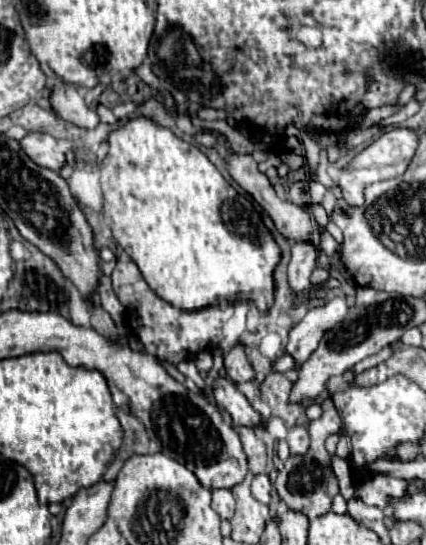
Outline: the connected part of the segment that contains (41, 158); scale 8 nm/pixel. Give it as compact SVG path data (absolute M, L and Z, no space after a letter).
M30 134L20 140L20 146L42 168L60 172L60 168L66 164L66 154L58 150L58 140L50 134Z

